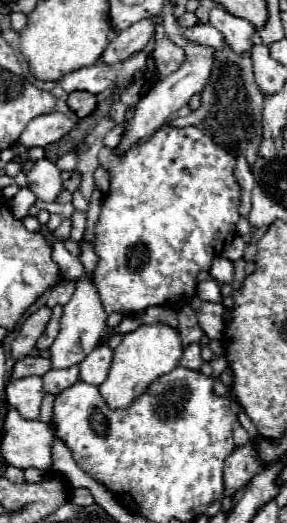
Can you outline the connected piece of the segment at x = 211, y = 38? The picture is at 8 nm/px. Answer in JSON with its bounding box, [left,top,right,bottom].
[182,24,226,48]

